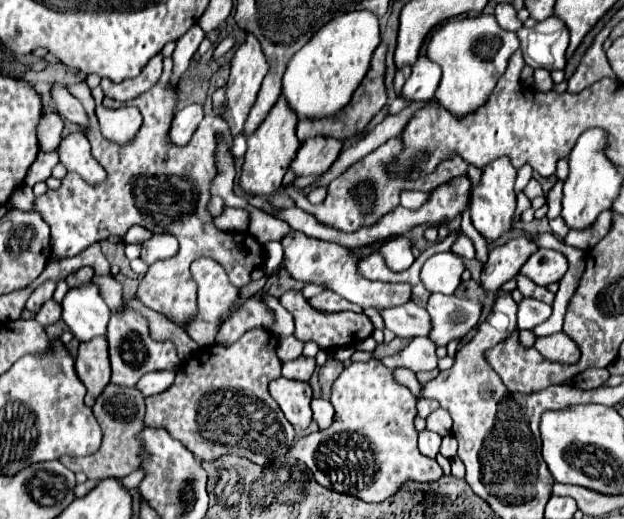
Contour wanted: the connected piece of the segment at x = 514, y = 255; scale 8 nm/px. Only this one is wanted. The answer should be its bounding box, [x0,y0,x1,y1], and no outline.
[481,237,537,291]

